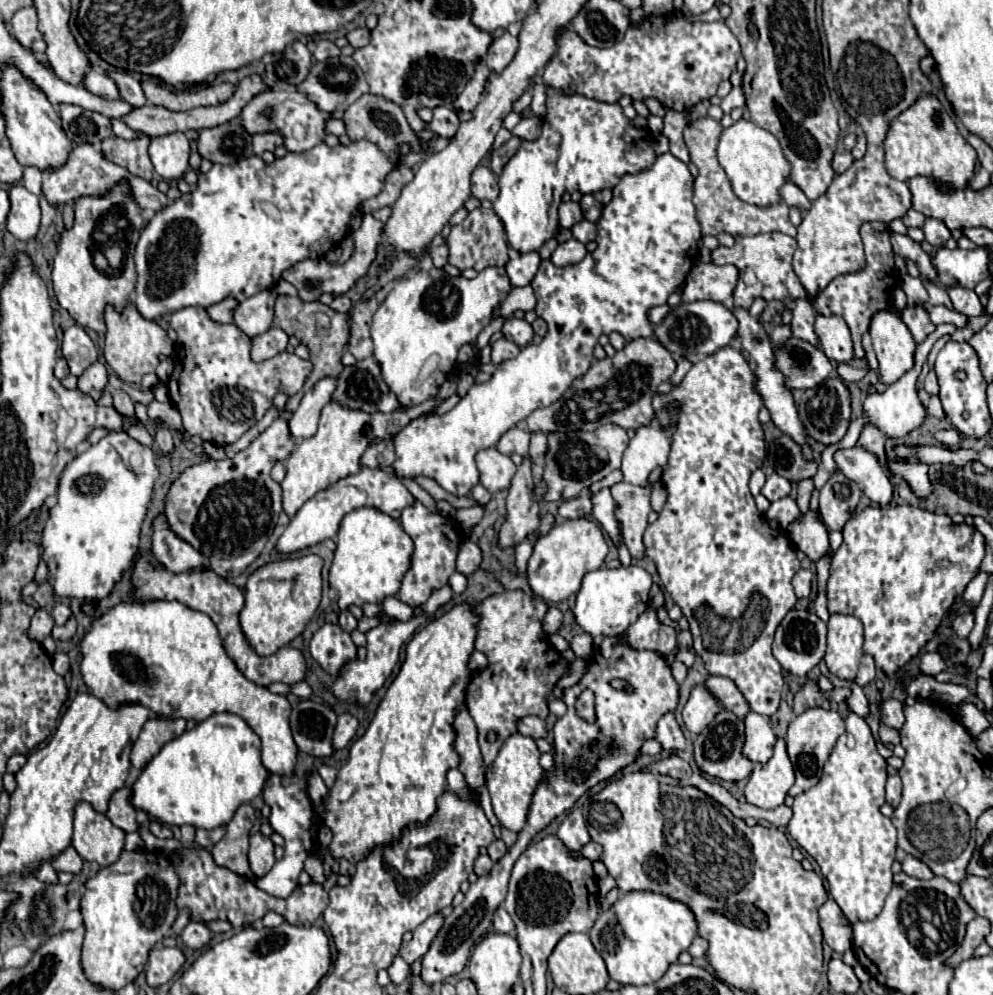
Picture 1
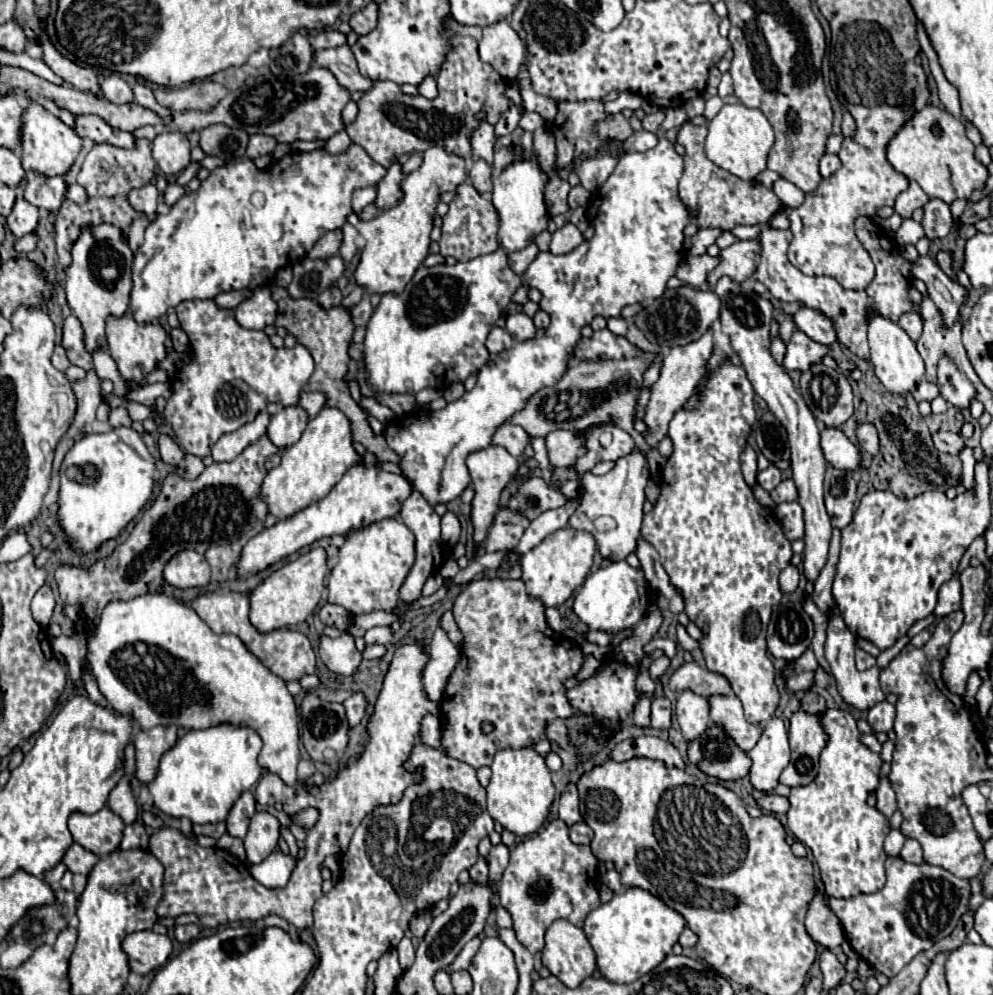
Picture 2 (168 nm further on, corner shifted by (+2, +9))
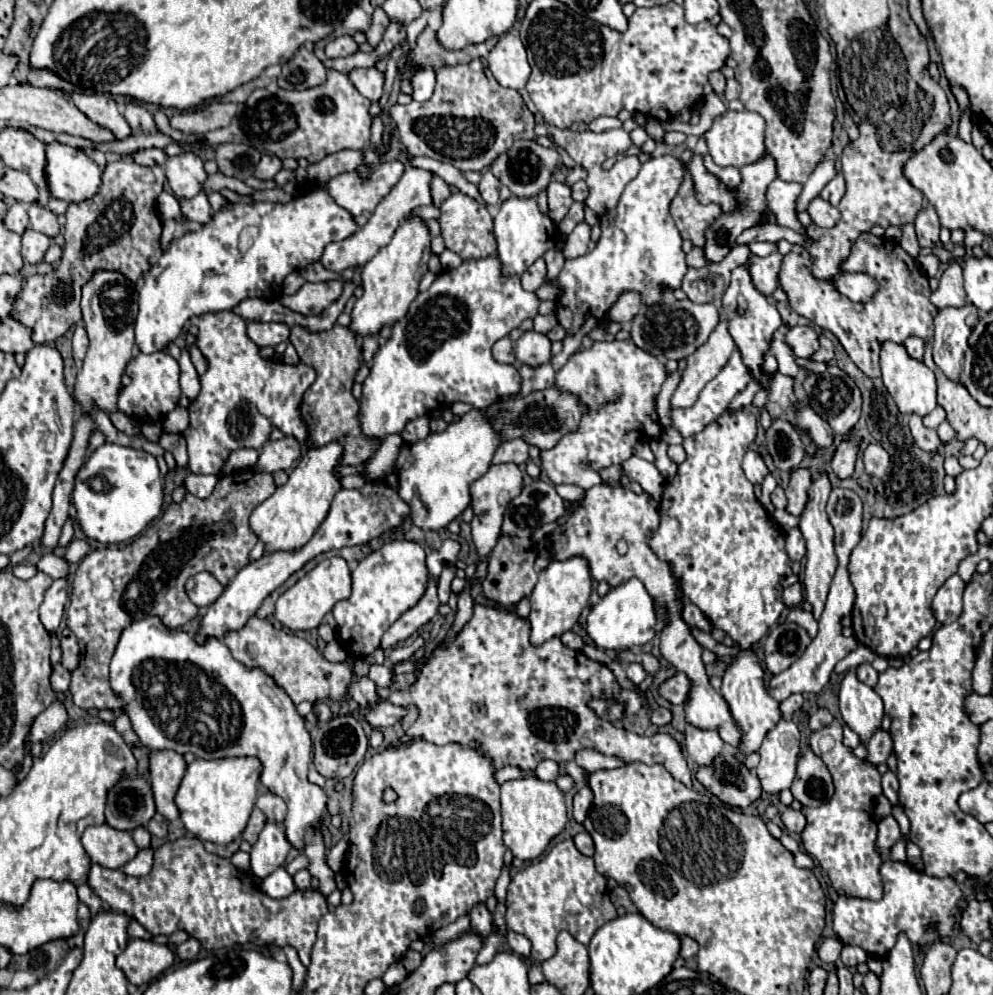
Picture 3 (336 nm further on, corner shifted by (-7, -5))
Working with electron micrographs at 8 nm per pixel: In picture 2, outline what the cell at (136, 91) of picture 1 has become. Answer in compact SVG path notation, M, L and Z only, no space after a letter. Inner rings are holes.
M312 67L304 75L296 75L292 79L276 79L274 75L270 77L258 77L246 81L236 95L226 95L216 109L202 113L202 111L182 111L174 113L154 99L154 93L150 87L136 83L134 85L134 97L136 103L142 107L158 113L160 117L172 117L170 123L164 125L164 131L180 131L180 133L192 133L192 131L202 131L204 127L210 127L214 123L224 123L234 129L244 129L248 135L270 135L278 143L294 143L296 139L302 141L316 141L316 139L330 139L338 131L344 129L342 121L342 109L350 101L350 91L342 89L338 85L336 77L322 67Z

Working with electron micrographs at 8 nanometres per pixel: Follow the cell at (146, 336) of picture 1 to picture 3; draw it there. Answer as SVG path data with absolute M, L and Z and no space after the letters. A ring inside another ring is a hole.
M157 351L153 355L143 355L139 353L137 357L133 357L127 367L125 373L131 377L131 385L127 385L121 393L119 393L119 403L117 409L133 419L139 421L161 421L171 409L177 407L177 399L181 395L179 389L179 365L177 361L167 355L165 351Z

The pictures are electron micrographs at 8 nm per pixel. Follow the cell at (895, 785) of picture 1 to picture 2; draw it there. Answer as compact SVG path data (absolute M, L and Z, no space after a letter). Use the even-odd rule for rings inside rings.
M880 779L880 785L876 789L876 797L878 797L878 803L876 803L876 809L884 815L884 817L892 817L892 813L896 811L896 793L890 785L888 779Z

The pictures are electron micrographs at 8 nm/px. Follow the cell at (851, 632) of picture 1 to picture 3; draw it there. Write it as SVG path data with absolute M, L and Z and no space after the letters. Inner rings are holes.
M847 671L841 681L839 707L843 721L855 733L859 733L863 743L867 743L867 739L881 727L885 715L883 701L879 699L879 695L863 681L859 681L853 671Z

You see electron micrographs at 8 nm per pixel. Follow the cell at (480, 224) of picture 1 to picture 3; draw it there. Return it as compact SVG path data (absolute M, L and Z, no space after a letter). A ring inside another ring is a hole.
M455 193L441 203L441 235L447 249L455 251L463 261L477 261L497 253L497 241L493 235L493 217L487 211L487 205L475 201L463 193Z

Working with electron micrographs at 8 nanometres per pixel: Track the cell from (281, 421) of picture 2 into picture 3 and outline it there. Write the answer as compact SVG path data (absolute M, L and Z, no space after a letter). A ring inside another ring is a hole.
M283 437L279 441L271 441L269 445L265 443L261 457L255 465L257 471L267 471L267 473L275 473L279 469L291 469L297 459L301 457L301 441L297 441L295 437Z

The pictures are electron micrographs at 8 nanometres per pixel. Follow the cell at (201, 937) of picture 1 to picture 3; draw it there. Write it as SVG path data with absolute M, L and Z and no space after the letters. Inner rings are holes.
M191 937L189 941L185 941L185 943L181 943L181 945L177 947L177 955L179 955L181 959L195 959L197 953L199 953L199 949L201 949L201 943Z

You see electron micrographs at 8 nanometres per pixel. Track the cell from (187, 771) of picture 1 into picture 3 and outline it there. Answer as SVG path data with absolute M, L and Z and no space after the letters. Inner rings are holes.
M225 757L225 759L195 759L187 765L185 777L175 793L179 821L201 841L227 845L237 839L255 807L257 785L263 765L257 757Z

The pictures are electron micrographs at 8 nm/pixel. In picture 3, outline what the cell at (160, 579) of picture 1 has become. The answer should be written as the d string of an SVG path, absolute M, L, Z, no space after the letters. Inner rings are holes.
M251 617L243 629L229 631L221 639L231 655L245 663L247 667L261 667L265 673L269 673L279 687L287 691L287 695L293 699L295 705L301 701L323 701L323 699L341 699L347 693L347 683L351 679L351 667L349 663L329 663L325 657L309 645L305 639L299 639L297 635L285 633L281 627L275 631L273 623L267 619Z

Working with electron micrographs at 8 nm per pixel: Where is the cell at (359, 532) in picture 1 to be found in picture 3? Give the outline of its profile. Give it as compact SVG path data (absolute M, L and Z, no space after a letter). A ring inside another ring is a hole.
M391 539L381 549L369 553L363 561L359 561L355 571L351 573L351 595L333 607L339 641L343 643L345 651L359 659L375 651L383 633L421 599L427 577L429 571L425 567L425 551L419 543L409 539Z

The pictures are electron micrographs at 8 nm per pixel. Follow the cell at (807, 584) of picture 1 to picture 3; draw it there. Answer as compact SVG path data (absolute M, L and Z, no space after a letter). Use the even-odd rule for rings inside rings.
M795 583L795 585L791 585L791 587L787 587L787 589L783 591L783 603L785 603L787 607L797 607L801 601L803 601L801 583Z

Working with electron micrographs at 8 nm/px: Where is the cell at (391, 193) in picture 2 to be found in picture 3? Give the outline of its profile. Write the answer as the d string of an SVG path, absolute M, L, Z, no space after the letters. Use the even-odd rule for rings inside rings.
M417 167L405 169L403 177L397 181L397 185L391 189L391 193L371 213L369 223L365 227L361 227L355 235L347 237L339 243L329 243L325 247L323 257L321 257L321 265L329 271L335 271L335 273L343 273L347 267L357 267L357 265L363 267L375 255L375 251L379 251L381 247L385 247L391 241L391 235L399 227L399 223L403 223L403 219L407 219L407 215L411 215L413 209L423 207L423 205L433 205L433 199L431 199L431 193L429 193L431 177L433 175L425 169L417 169Z

